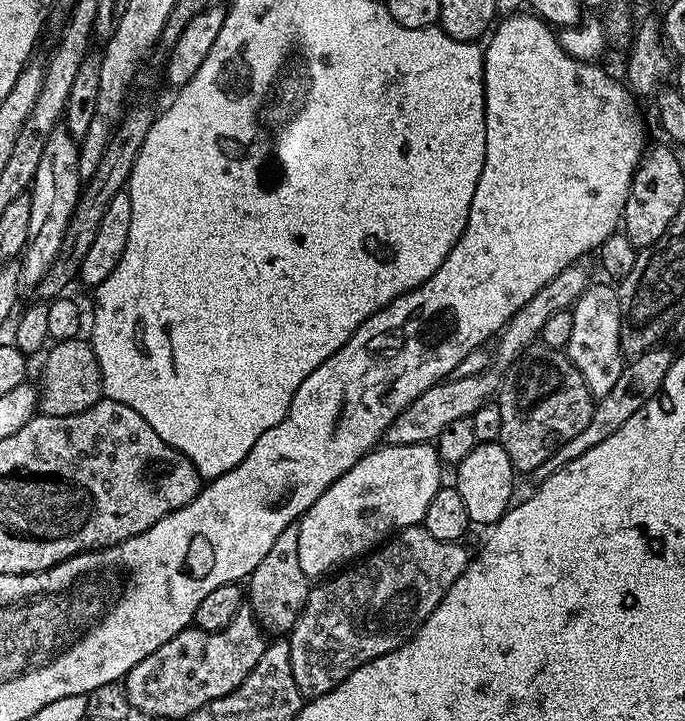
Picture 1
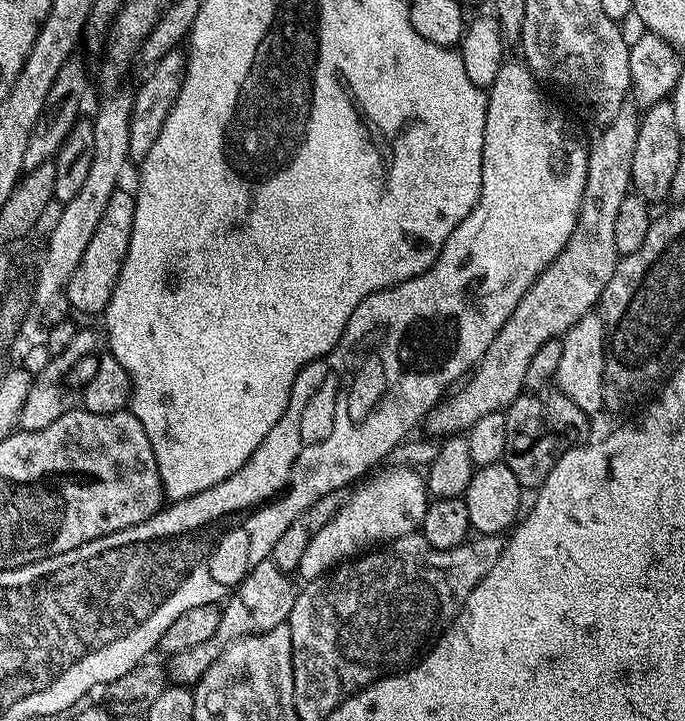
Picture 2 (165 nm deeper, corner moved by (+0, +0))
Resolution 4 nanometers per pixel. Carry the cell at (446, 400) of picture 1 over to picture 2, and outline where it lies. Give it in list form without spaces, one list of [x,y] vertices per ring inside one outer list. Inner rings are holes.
[[[635,103],[625,104],[618,118],[603,129],[604,136],[597,138],[596,145],[591,145],[586,190],[570,242],[566,242],[558,258],[542,270],[530,290],[526,290],[522,302],[514,306],[514,314],[506,318],[506,326],[498,330],[494,342],[490,342],[486,354],[467,377],[468,385],[457,387],[456,396],[449,395],[428,411],[423,427],[428,428],[429,437],[447,438],[467,433],[478,418],[507,410],[525,391],[526,369],[539,348],[546,346],[546,342],[561,339],[578,318],[599,305],[602,290],[606,290],[606,282],[614,278],[616,269],[614,226],[622,202],[633,191],[634,149],[638,146],[640,117]]]

